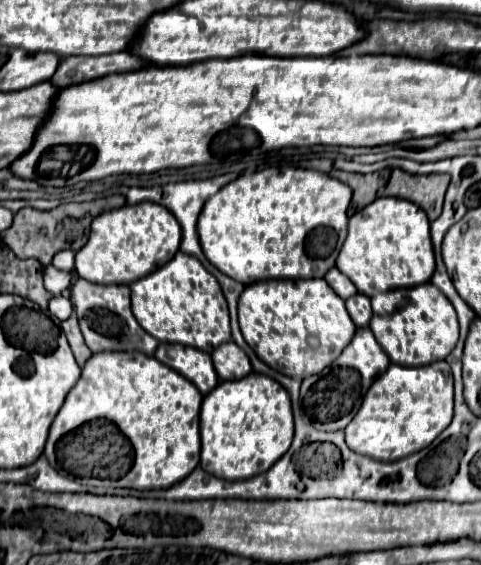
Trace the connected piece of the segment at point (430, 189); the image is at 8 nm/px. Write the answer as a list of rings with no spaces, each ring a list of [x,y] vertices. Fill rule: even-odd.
[[[394,169],[388,185],[380,191],[380,197],[400,197],[422,207],[430,221],[442,213],[444,193],[450,183],[450,175],[412,175],[402,169]]]

